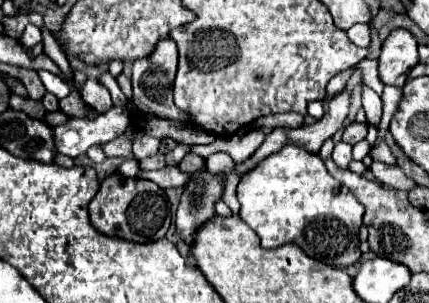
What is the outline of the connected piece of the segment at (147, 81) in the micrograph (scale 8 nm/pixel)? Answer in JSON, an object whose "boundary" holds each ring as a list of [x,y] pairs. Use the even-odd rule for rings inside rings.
{"boundary":[[[170,38],[158,42],[158,46],[150,58],[140,58],[134,62],[134,68],[132,68],[132,88],[134,88],[132,102],[136,104],[136,108],[140,112],[148,112],[148,114],[154,114],[160,118],[182,122],[182,114],[172,102],[172,84],[174,84],[174,76],[176,76],[176,66],[178,66],[178,50],[176,50],[174,40],[170,40]]]}

